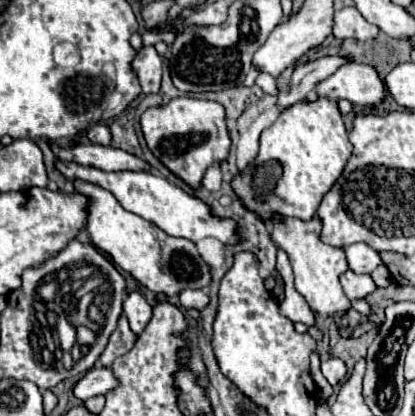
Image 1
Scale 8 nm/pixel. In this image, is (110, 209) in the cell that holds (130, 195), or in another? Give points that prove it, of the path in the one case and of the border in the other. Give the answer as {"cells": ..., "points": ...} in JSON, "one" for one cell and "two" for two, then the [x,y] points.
{"cells":"two","points":[[83,181],[107,189],[107,191],[115,195],[117,201],[127,211],[143,217],[143,219],[156,226]]}

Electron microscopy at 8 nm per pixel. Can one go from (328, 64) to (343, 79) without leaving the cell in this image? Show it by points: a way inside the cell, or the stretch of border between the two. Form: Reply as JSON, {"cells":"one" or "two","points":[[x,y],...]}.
{"cells":"two","points":[[314,94],[317,85],[321,81],[331,77],[344,64],[352,62]]}

